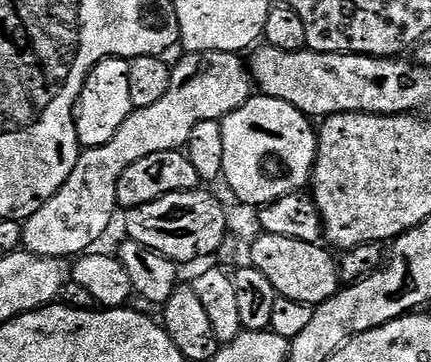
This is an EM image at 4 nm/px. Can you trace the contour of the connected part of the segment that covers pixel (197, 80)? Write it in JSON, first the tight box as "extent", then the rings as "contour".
{"extent":[21,53,255,259],"contour":[[[185,53],[178,65],[172,66],[171,87],[167,87],[167,95],[159,99],[151,107],[134,109],[129,118],[115,131],[115,139],[111,143],[103,143],[103,147],[85,149],[75,163],[75,171],[67,175],[67,183],[35,211],[35,215],[24,218],[21,230],[21,240],[26,253],[33,253],[37,257],[59,257],[73,259],[84,255],[94,248],[93,245],[109,229],[113,221],[113,212],[118,212],[117,188],[119,175],[131,167],[131,163],[139,163],[139,159],[147,159],[147,155],[155,155],[155,151],[184,150],[185,144],[191,139],[191,131],[201,121],[220,121],[231,111],[239,108],[244,101],[248,101],[255,93],[255,82],[249,76],[246,62],[235,53]]]}

